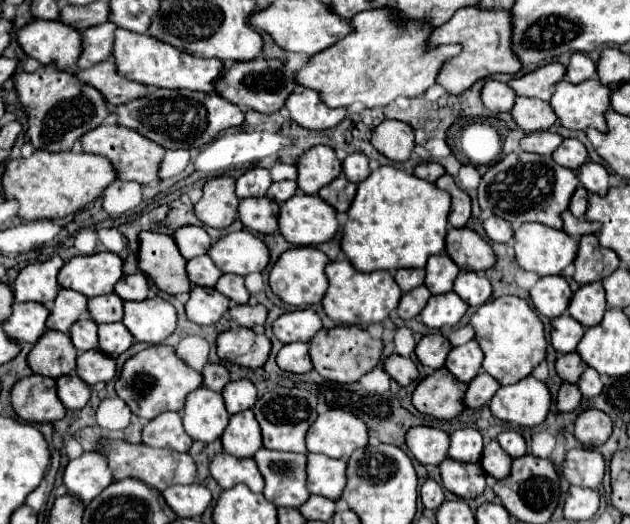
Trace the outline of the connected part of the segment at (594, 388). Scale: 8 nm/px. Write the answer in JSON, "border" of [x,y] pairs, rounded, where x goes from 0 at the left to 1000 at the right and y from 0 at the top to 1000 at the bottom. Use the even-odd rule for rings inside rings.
{"border":[[[930,702],[930,710],[921,718],[921,725],[917,725],[917,737],[921,737],[921,744],[924,744],[924,752],[927,756],[946,756],[946,752],[952,752],[952,744],[956,744],[956,721],[952,721],[952,714],[946,710],[946,706],[940,706],[940,702]]]}

